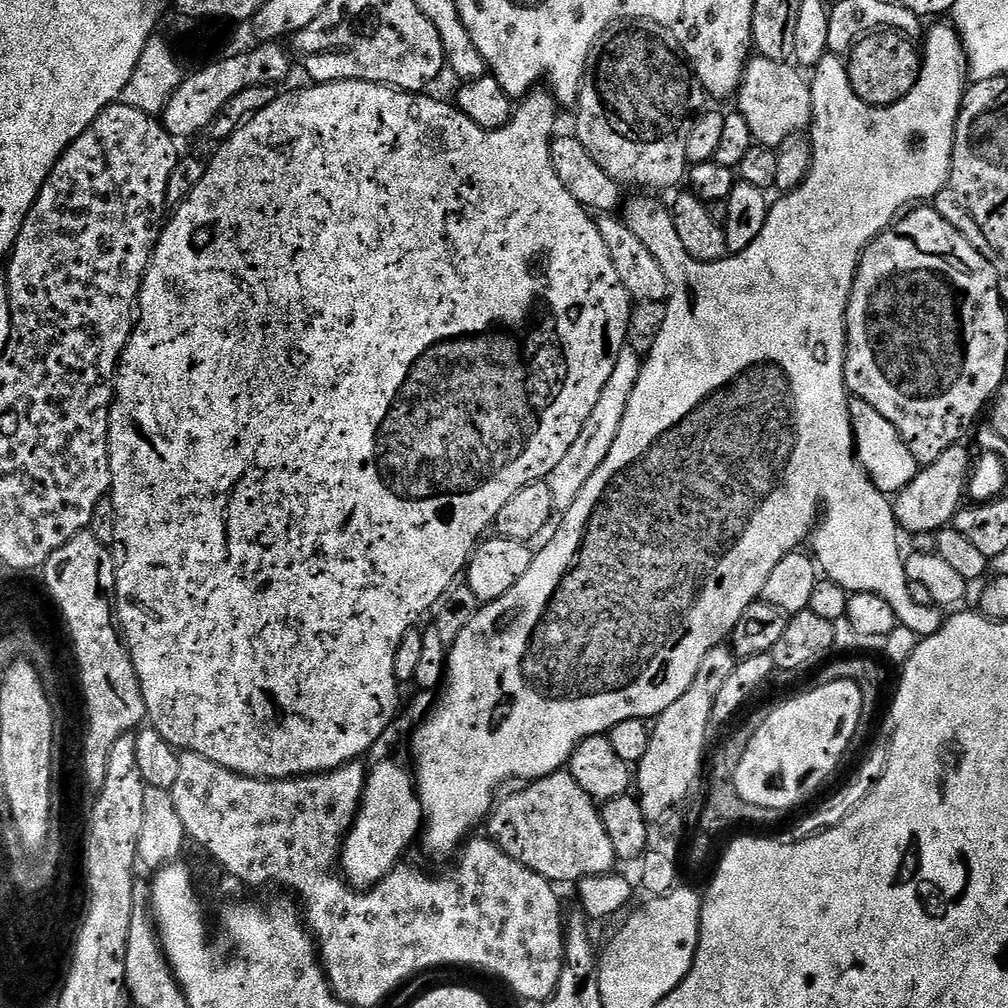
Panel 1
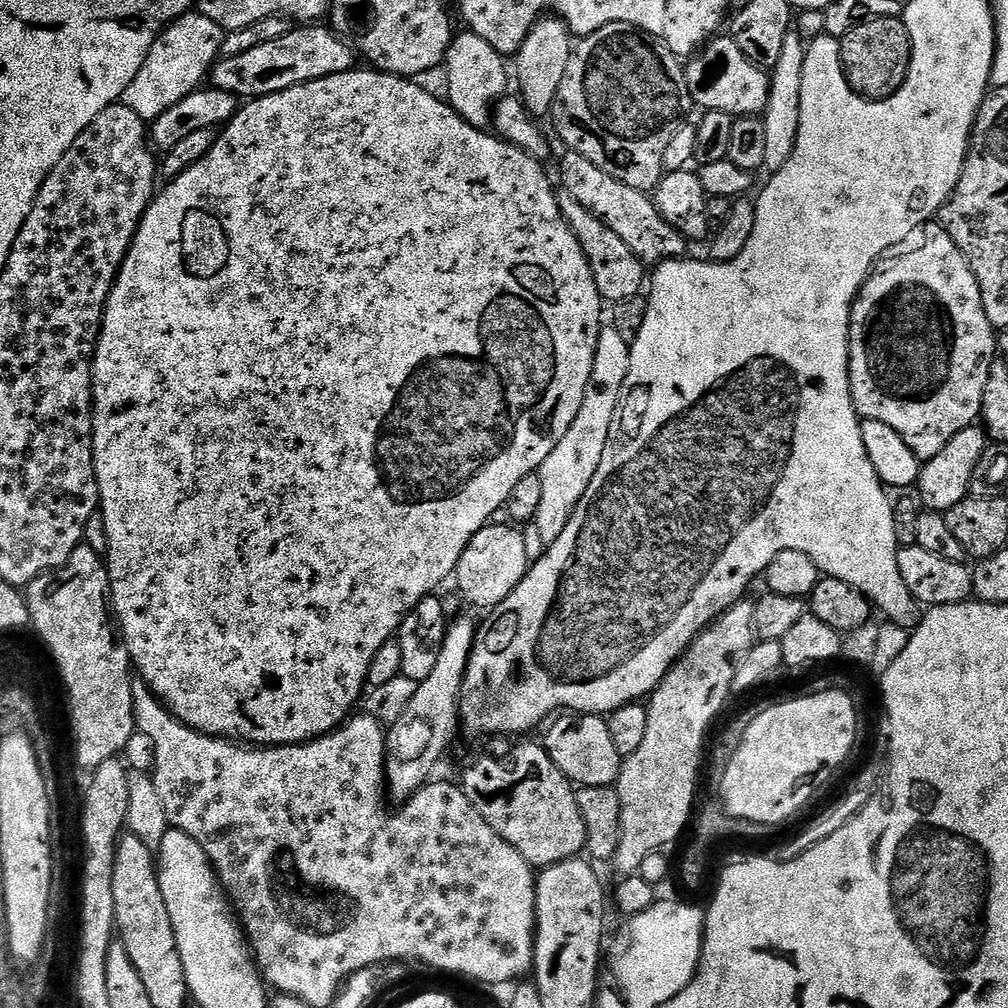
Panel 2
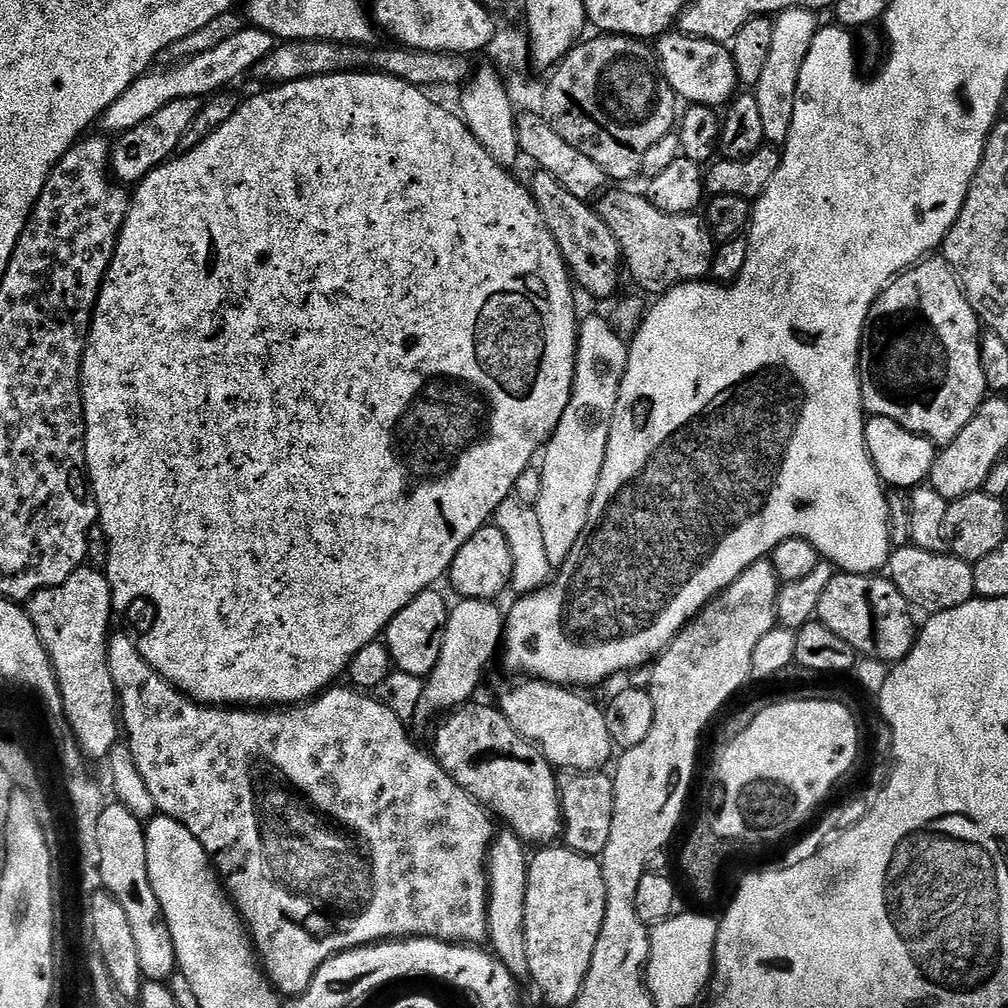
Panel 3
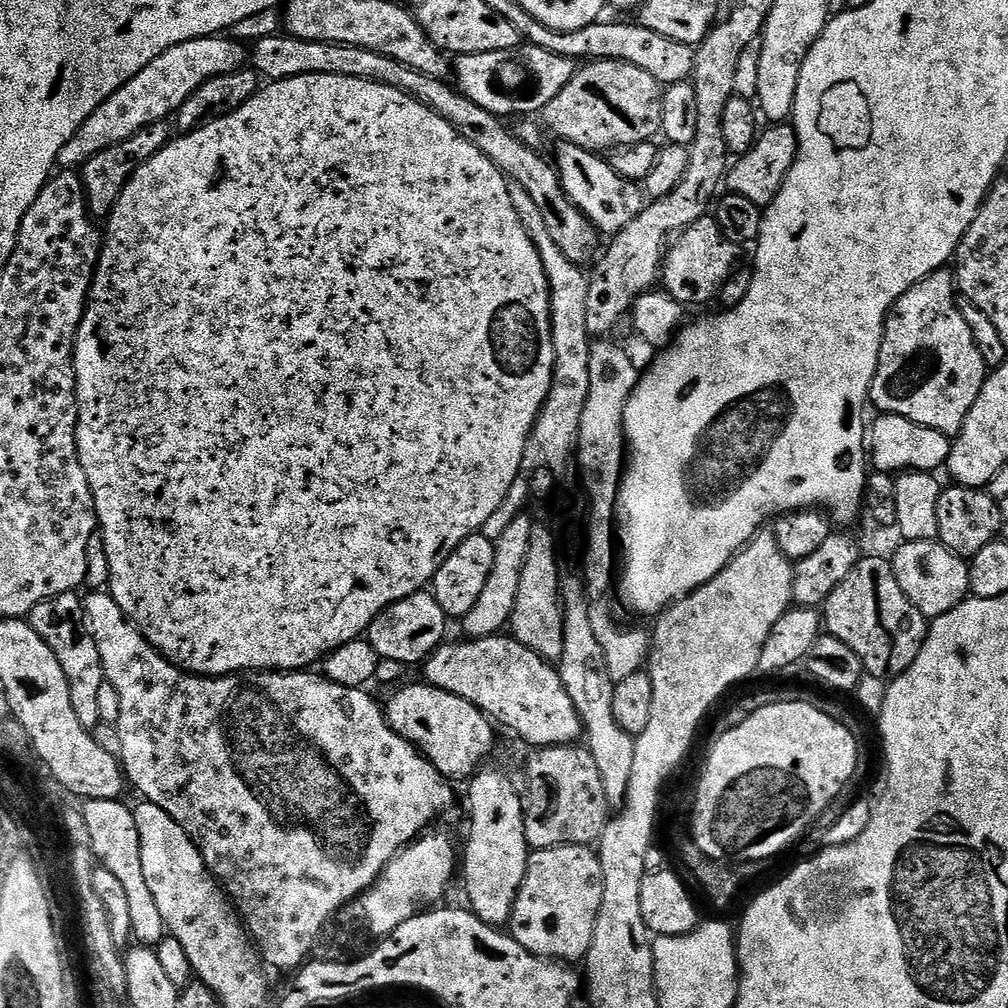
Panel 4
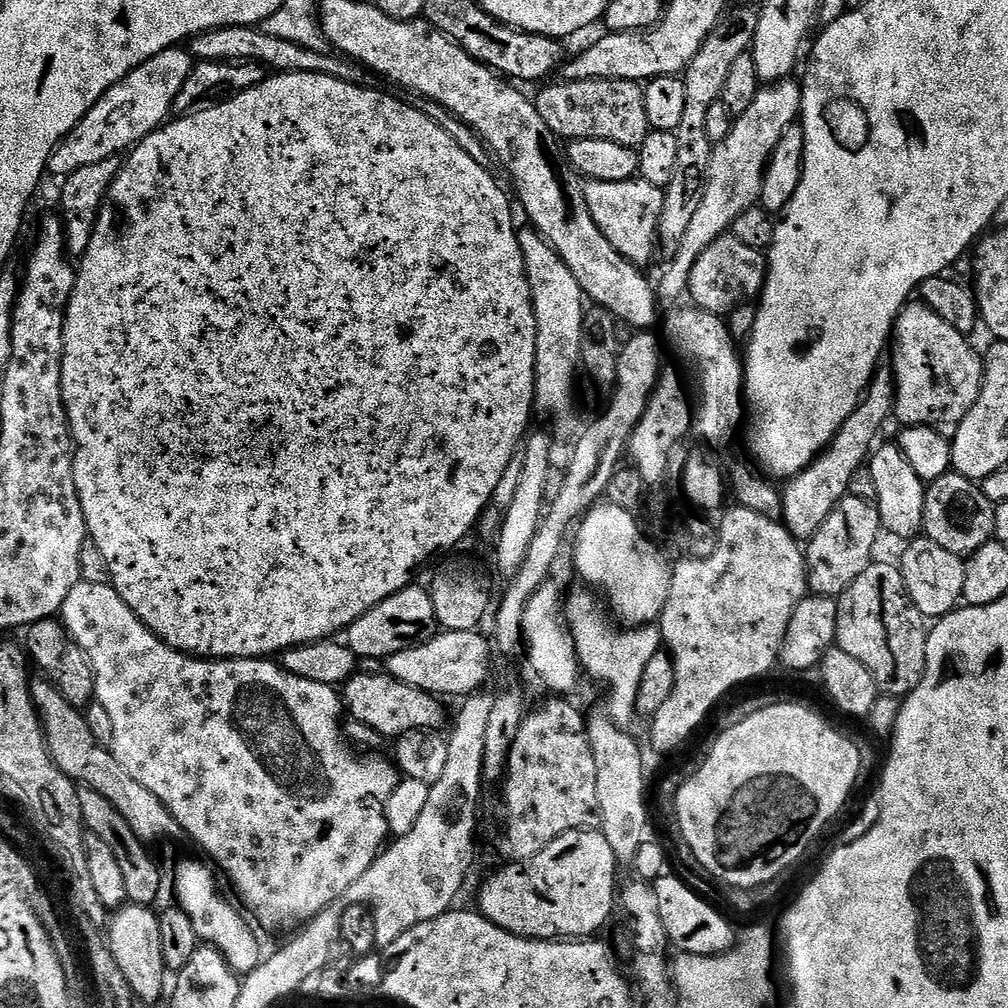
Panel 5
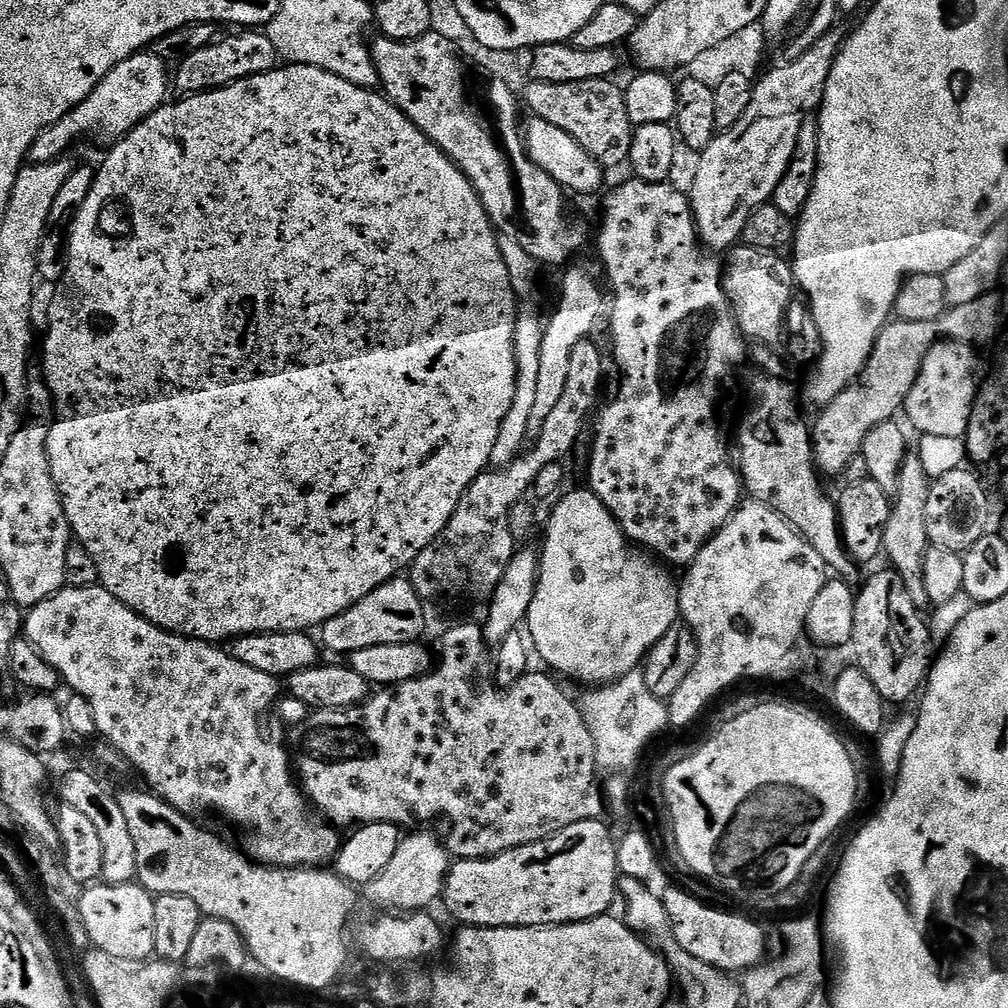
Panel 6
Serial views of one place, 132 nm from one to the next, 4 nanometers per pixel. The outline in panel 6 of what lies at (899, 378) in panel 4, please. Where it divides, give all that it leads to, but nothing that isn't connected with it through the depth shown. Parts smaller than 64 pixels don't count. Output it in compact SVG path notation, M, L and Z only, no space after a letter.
M944 338L933 344L932 348L929 349L926 355L924 355L924 360L920 363L920 371L916 373L914 386L910 390L910 394L906 394L902 409L903 415L908 415L909 422L917 428L917 433L926 436L937 436L938 438L964 438L966 436L968 430L968 420L971 417L973 405L976 403L978 395L978 381L976 382L976 356L972 352L975 352L973 345L960 344L955 338Z

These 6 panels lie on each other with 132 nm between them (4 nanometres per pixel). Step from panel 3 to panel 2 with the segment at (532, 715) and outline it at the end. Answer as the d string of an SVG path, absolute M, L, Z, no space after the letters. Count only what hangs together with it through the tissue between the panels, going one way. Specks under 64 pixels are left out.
M560 714L547 725L547 728L548 733L542 737L542 743L548 757L552 759L554 766L558 766L558 770L562 770L562 774L566 774L566 778L572 781L573 785L580 788L610 788L615 785L616 779L620 777L622 758L618 749L614 747L614 741L610 739L610 726L603 715Z

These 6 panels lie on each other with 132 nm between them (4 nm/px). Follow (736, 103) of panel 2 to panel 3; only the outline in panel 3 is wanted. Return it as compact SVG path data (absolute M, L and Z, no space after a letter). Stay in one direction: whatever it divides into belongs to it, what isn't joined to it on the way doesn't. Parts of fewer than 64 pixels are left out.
M669 30L655 41L654 55L666 82L670 82L677 97L681 101L688 100L684 102L689 105L704 104L707 108L719 109L737 95L736 63L731 51L721 41L686 36L679 30Z

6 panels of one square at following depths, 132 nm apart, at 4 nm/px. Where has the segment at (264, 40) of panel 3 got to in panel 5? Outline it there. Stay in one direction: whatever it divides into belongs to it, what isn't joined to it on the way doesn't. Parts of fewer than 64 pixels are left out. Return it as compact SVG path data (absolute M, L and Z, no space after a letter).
M180 46L162 50L154 58L142 62L142 66L112 86L57 144L48 159L47 171L63 178L82 166L127 153L140 141L147 140L151 132L157 131L169 119L174 98L178 90L182 90L182 82L190 74L193 63L191 51Z

